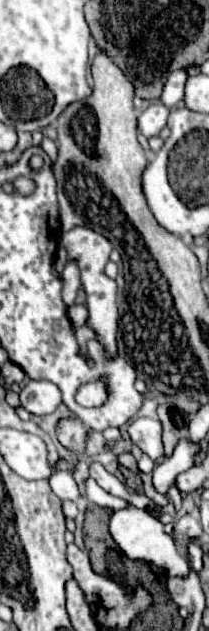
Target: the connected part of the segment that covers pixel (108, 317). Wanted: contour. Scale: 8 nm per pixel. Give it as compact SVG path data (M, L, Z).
M74 227L66 235L62 235L60 245L68 251L68 259L76 259L80 265L82 283L86 289L86 305L88 305L88 325L96 331L98 341L106 347L110 355L116 355L116 329L118 329L118 307L116 307L116 281L106 277L104 265L108 263L112 245L106 237L94 233L88 227Z

